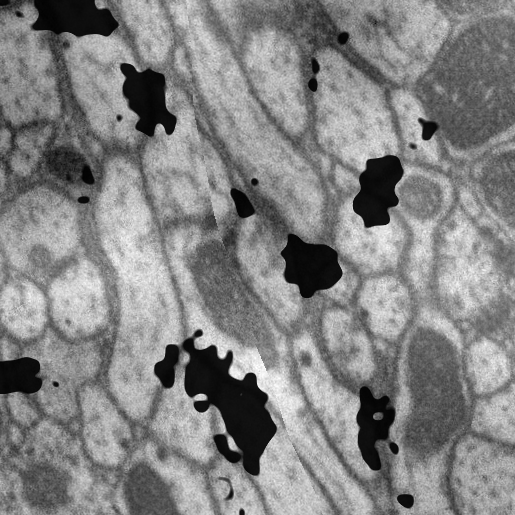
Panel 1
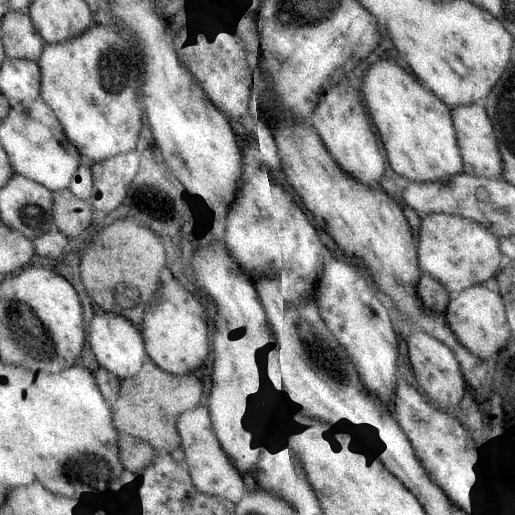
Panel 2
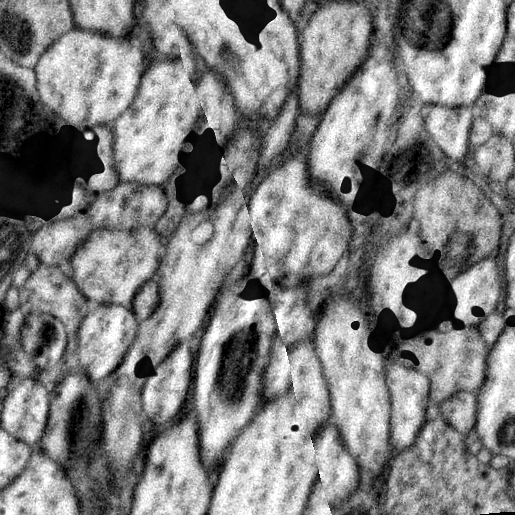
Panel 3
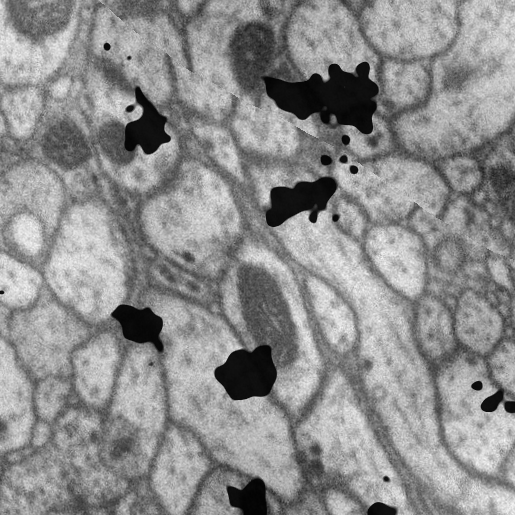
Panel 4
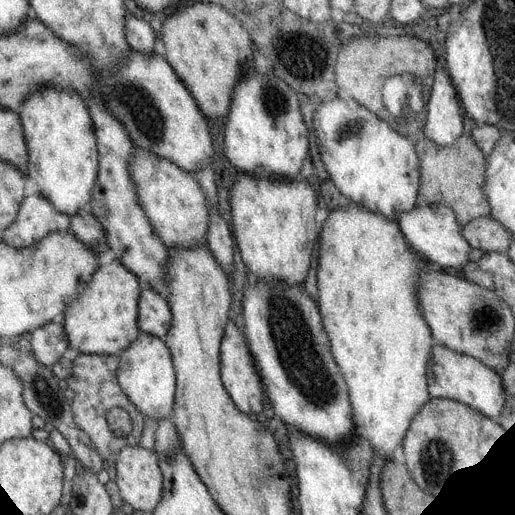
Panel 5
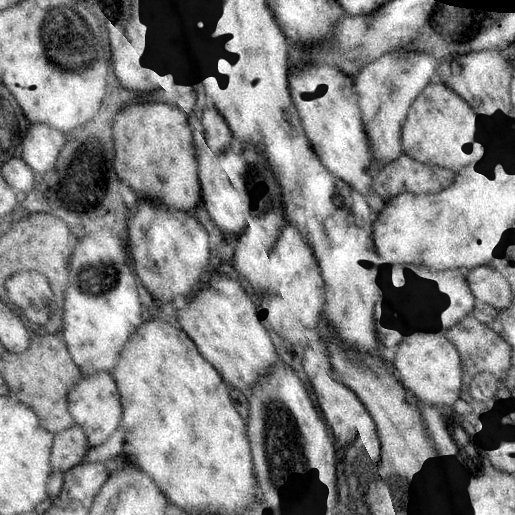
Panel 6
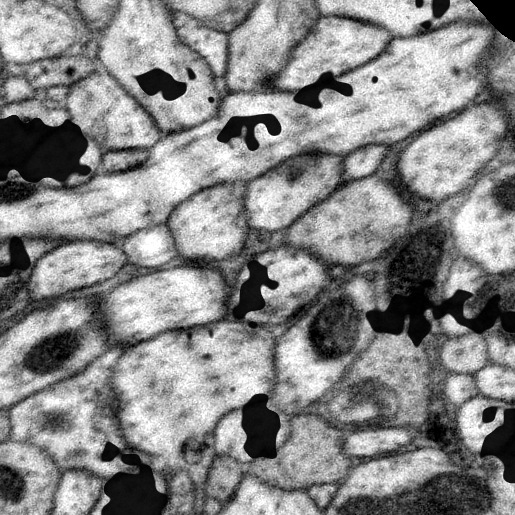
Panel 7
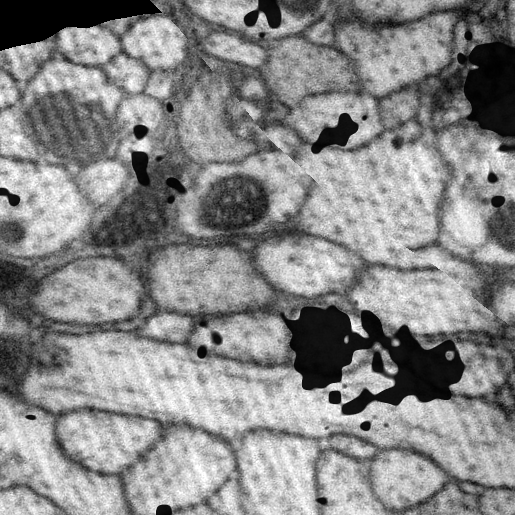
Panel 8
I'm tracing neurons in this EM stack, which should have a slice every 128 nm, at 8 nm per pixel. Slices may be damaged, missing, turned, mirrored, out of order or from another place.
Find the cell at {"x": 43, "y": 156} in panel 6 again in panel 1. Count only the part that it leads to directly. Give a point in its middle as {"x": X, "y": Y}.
{"x": 30, "y": 145}

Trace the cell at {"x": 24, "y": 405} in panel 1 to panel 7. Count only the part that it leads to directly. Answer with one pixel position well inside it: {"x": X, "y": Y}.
{"x": 225, "y": 475}

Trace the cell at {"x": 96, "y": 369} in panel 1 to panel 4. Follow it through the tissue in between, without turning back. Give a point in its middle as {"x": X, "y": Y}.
{"x": 45, "y": 336}

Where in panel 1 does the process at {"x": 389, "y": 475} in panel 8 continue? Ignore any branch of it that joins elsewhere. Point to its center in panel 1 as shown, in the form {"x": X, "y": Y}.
{"x": 386, "y": 306}

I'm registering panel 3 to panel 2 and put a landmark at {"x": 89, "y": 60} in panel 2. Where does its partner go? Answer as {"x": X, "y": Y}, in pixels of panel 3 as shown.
{"x": 453, "y": 16}

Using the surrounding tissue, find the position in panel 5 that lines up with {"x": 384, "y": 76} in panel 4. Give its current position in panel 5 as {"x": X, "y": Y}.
{"x": 42, "y": 213}

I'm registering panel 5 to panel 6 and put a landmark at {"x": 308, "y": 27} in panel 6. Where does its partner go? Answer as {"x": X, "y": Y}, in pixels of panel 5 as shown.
{"x": 13, "y": 36}

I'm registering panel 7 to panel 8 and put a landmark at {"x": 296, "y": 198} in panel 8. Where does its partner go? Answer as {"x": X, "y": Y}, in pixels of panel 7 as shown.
{"x": 294, "y": 346}

